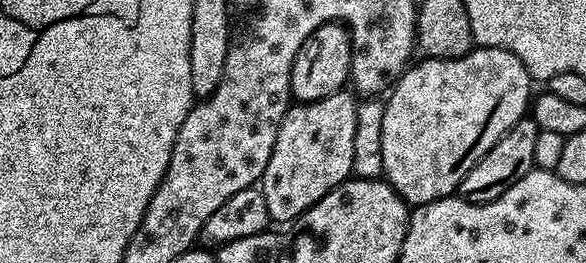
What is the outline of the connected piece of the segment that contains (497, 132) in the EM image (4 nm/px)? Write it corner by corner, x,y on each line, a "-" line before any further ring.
475,47
463,57
453,57
452,59
440,59
439,57
426,57
422,62
411,64
406,72
394,82
389,90
390,98
385,98
385,111
383,119
383,135
381,136
381,154
383,156
384,179
402,196
407,206
417,207
427,205
433,201
439,201
441,197
451,196
457,190
458,184
472,171
472,167
479,161
488,150
496,144
512,126
523,117
527,116
532,105
532,78
530,72
512,55
512,51
507,49
497,49
496,47

